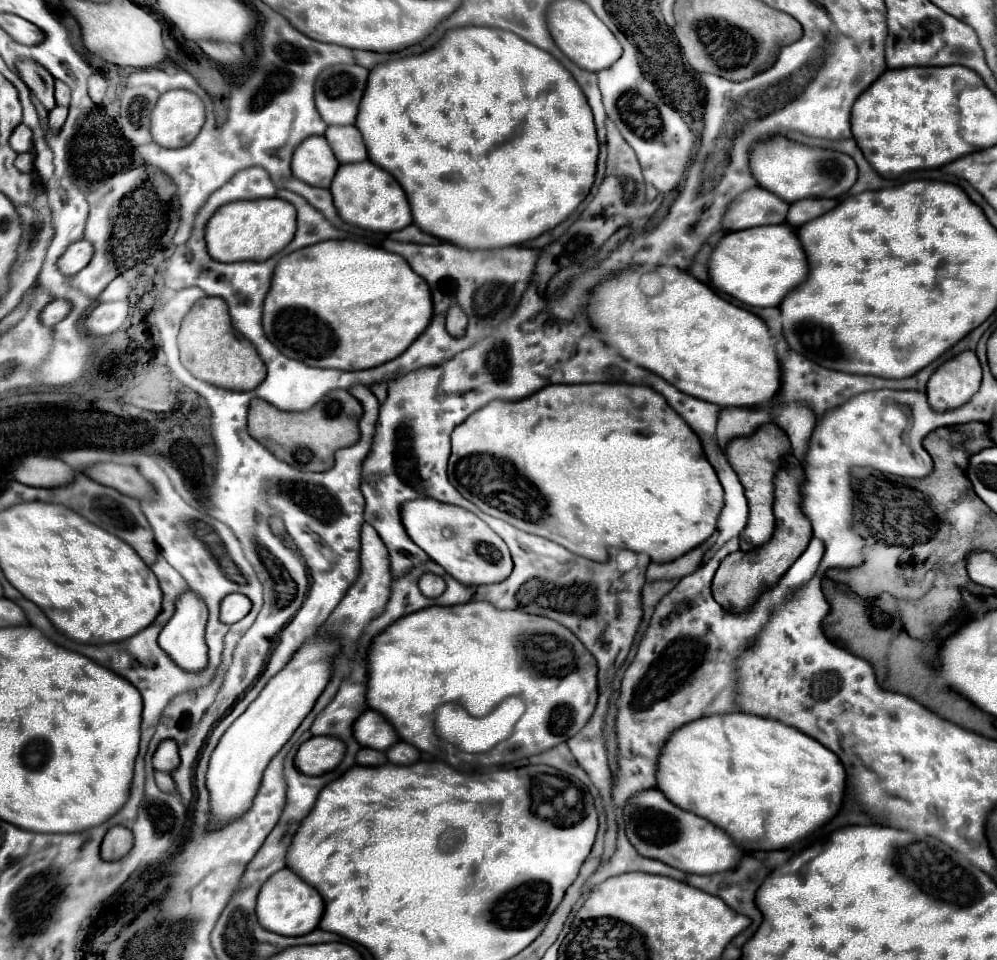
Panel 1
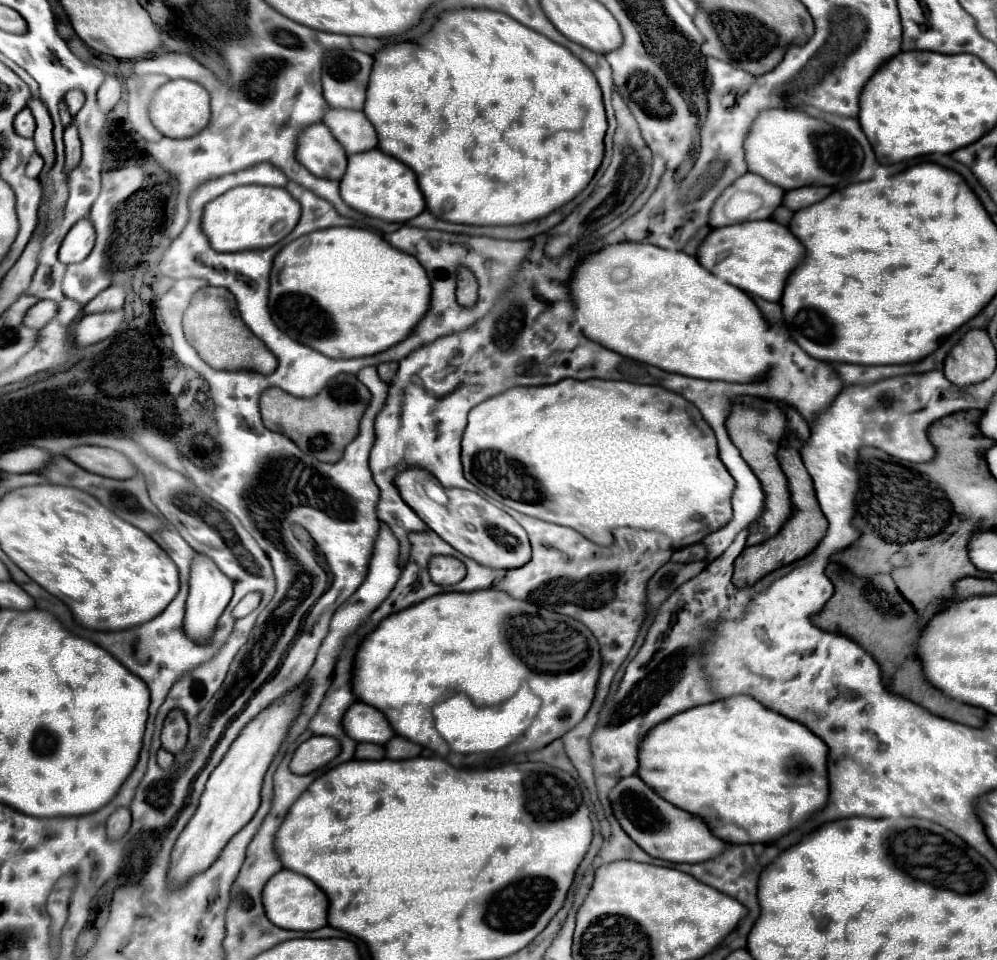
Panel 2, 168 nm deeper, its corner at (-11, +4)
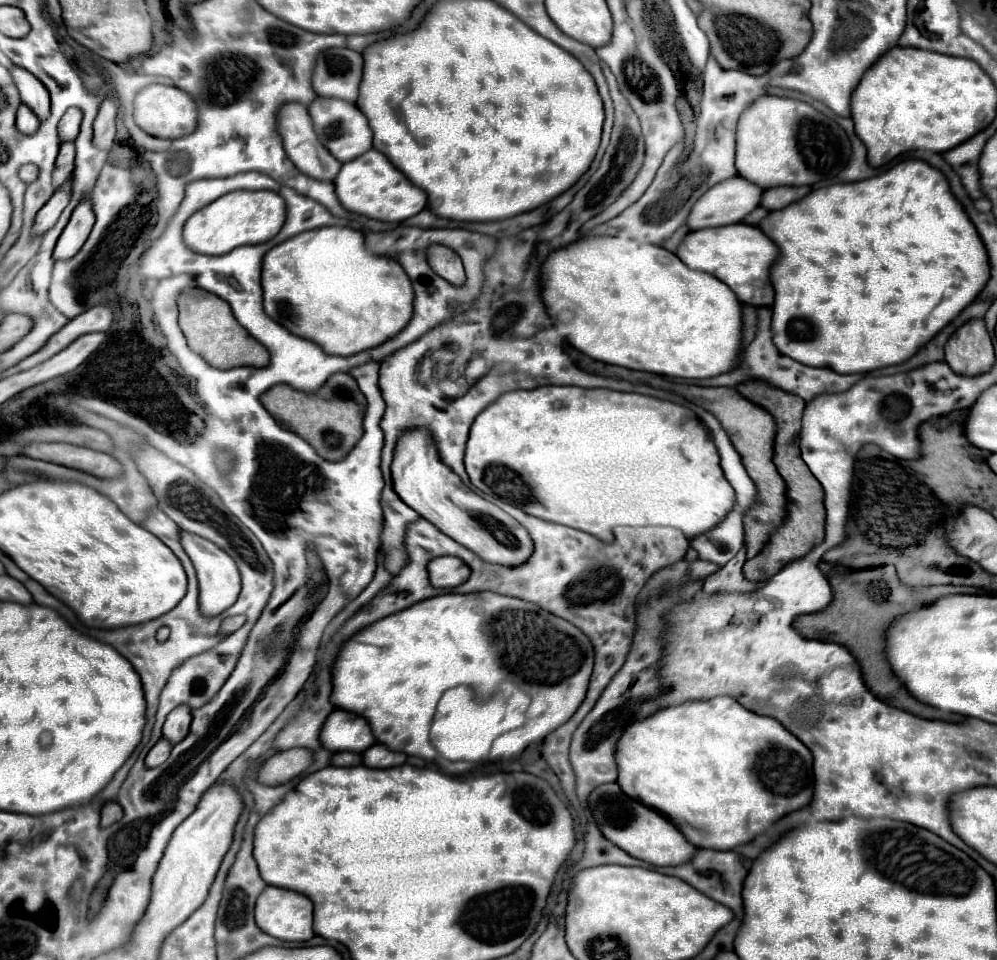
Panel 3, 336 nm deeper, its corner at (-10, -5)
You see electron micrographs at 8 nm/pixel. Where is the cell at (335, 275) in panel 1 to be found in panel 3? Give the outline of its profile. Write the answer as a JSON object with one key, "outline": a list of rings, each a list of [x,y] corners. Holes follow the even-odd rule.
{"outline":[[[321,227],[305,231],[273,247],[263,259],[261,283],[265,313],[293,335],[321,345],[327,355],[347,357],[379,347],[385,339],[401,333],[405,323],[413,317],[413,285],[409,283],[405,269],[391,257],[371,253],[365,245],[363,233],[351,227]]]}

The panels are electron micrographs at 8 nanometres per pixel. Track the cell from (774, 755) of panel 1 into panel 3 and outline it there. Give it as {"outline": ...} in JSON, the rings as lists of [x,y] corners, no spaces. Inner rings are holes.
{"outline":[[[733,697],[669,705],[649,719],[635,721],[617,743],[617,767],[617,783],[623,791],[673,821],[699,849],[731,851],[747,845],[773,823],[807,807],[813,799],[811,751],[777,719],[751,713]]]}

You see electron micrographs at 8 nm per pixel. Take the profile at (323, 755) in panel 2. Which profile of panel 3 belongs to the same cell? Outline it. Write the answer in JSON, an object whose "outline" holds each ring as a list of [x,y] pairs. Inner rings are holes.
{"outline":[[[287,749],[273,755],[259,771],[259,781],[265,785],[283,785],[313,765],[313,751]]]}

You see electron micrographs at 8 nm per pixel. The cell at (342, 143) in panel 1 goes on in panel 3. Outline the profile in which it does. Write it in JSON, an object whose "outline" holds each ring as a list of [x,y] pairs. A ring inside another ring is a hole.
{"outline":[[[317,97],[311,107],[309,107],[309,115],[313,119],[315,125],[315,133],[319,137],[319,141],[329,149],[329,153],[339,159],[341,163],[355,159],[357,155],[363,155],[365,151],[369,151],[373,147],[373,131],[365,119],[365,115],[351,103],[339,101],[339,99],[325,99],[325,97]]]}

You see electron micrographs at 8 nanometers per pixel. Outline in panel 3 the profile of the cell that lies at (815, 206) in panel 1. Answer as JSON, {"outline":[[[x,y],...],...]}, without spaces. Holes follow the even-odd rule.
{"outline":[[[773,187],[763,193],[761,205],[767,211],[779,211],[779,209],[785,209],[787,205],[803,199],[805,195],[809,195],[809,191],[811,191],[811,187]]]}

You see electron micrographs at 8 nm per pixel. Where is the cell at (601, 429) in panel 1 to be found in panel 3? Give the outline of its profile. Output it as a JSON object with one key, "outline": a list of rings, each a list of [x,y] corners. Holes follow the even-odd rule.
{"outline":[[[547,385],[501,395],[471,425],[465,471],[479,491],[493,491],[527,515],[585,531],[605,543],[617,525],[675,527],[691,541],[721,523],[735,503],[735,491],[719,467],[717,447],[691,409],[613,389]]]}

